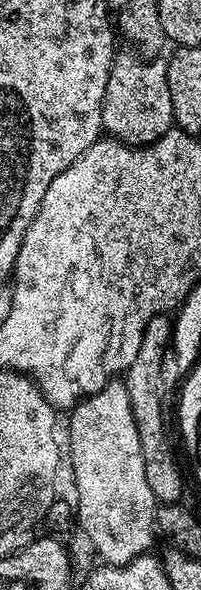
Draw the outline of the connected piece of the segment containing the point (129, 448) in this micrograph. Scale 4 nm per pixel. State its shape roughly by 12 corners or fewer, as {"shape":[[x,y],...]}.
{"shape":[[120,379],[73,405],[75,520],[106,564],[153,547],[131,398]]}

